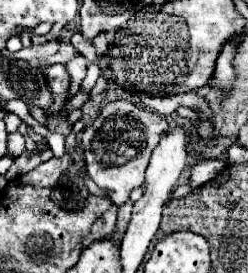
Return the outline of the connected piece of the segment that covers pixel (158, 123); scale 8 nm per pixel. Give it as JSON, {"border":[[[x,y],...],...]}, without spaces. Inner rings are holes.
{"border":[[[130,100],[110,102],[102,108],[100,116],[84,130],[82,148],[86,174],[102,188],[114,204],[124,204],[130,192],[144,184],[144,172],[148,168],[148,158],[158,146],[162,134],[170,128],[168,120],[150,108],[142,108]]]}

